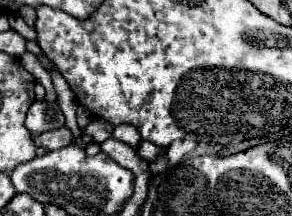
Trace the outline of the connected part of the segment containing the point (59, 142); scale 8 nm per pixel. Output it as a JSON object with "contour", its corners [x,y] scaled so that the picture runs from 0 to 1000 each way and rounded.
{"contour":[[[226,583],[199,593],[199,602],[178,602],[178,611],[158,611],[158,620],[130,620],[116,639],[123,676],[144,676],[158,694],[192,694],[192,685],[219,685],[233,667],[247,667],[247,620]]]}

